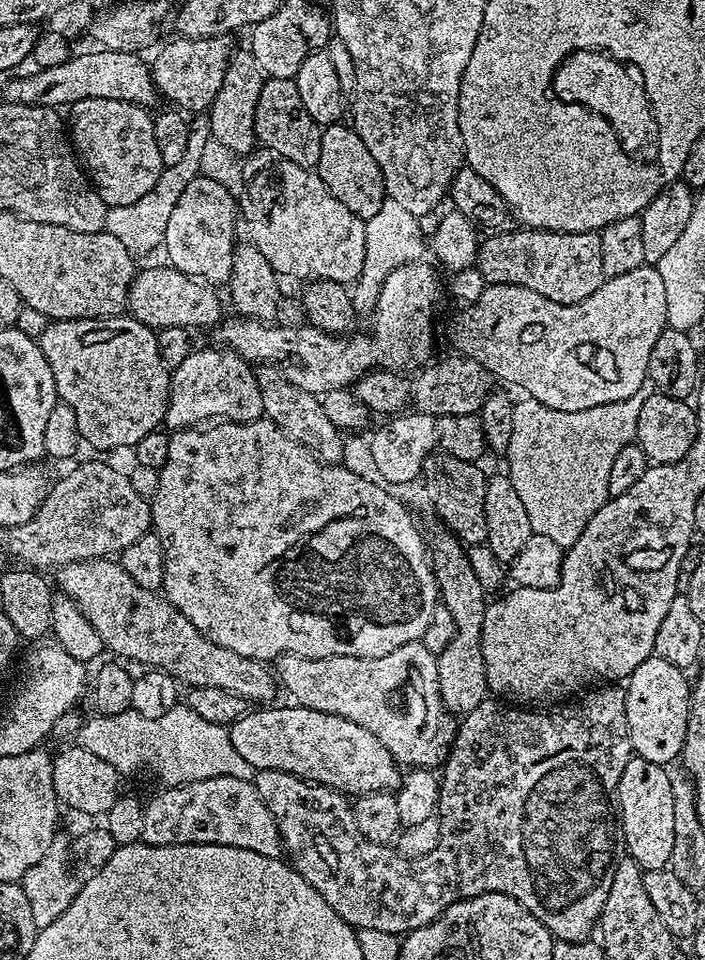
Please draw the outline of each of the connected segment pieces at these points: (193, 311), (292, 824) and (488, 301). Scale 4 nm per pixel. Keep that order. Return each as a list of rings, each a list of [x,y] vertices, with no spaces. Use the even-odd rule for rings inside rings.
[[[171,266],[164,268],[143,268],[132,277],[130,294],[128,295],[127,311],[138,322],[147,328],[159,330],[178,326],[189,330],[208,328],[219,325],[220,296],[215,287],[205,284],[202,280],[194,280],[191,276],[182,274],[182,270]],[[212,324],[212,325],[211,325]]]
[[[596,686],[591,690],[585,691],[579,698],[576,698],[581,698],[581,700],[573,699],[571,702],[568,702],[573,702],[573,704],[568,704],[565,708],[553,707],[551,710],[529,710],[527,707],[513,706],[511,703],[501,702],[496,698],[485,698],[480,705],[474,706],[473,709],[463,713],[462,719],[459,721],[456,729],[455,741],[449,751],[447,760],[445,760],[442,765],[442,775],[439,777],[440,799],[443,801],[438,809],[440,833],[438,834],[438,846],[434,846],[434,850],[430,850],[430,854],[422,854],[421,856],[401,856],[400,853],[396,851],[395,847],[387,844],[379,844],[378,842],[370,842],[370,838],[362,838],[362,833],[358,830],[358,825],[354,823],[354,814],[352,813],[349,797],[345,795],[345,793],[337,790],[337,788],[328,788],[325,784],[314,784],[311,780],[304,780],[300,776],[295,776],[294,774],[283,772],[282,770],[266,770],[265,768],[259,769],[259,771],[255,773],[254,783],[258,790],[258,794],[262,798],[262,802],[266,802],[266,810],[270,810],[270,814],[274,818],[274,822],[278,828],[278,834],[280,835],[282,852],[286,857],[287,863],[292,865],[292,869],[294,869],[299,876],[306,878],[306,882],[310,882],[310,886],[314,886],[314,890],[318,890],[318,894],[322,894],[322,898],[326,898],[326,902],[334,910],[334,914],[338,914],[354,929],[359,930],[365,928],[366,930],[386,930],[386,934],[394,934],[395,936],[403,937],[409,932],[413,932],[422,926],[426,926],[432,922],[434,918],[438,918],[454,902],[481,896],[487,892],[497,892],[498,894],[506,894],[510,898],[514,898],[514,902],[518,902],[523,908],[530,910],[530,914],[534,914],[534,918],[538,918],[538,922],[542,922],[542,926],[546,926],[546,930],[550,930],[550,934],[556,940],[578,942],[579,940],[589,939],[589,937],[593,935],[594,929],[597,927],[600,915],[602,914],[602,906],[606,906],[606,894],[610,894],[610,882],[614,882],[614,870],[616,869],[616,861],[618,859],[618,851],[616,852],[616,844],[618,848],[618,816],[614,811],[614,797],[616,794],[616,787],[618,786],[618,778],[622,778],[622,770],[626,770],[626,762],[630,762],[634,755],[632,743],[630,742],[630,726],[626,726],[626,698],[624,697],[624,694],[625,689],[620,686]]]
[[[643,266],[638,269],[627,271],[626,274],[620,274],[617,277],[610,277],[605,279],[602,286],[598,286],[598,290],[594,290],[594,294],[590,294],[590,298],[582,298],[582,302],[574,302],[573,304],[559,304],[558,302],[550,302],[550,298],[546,298],[542,294],[536,293],[534,290],[526,290],[526,286],[514,286],[513,284],[489,284],[483,290],[482,294],[476,299],[471,301],[452,321],[448,324],[448,340],[453,344],[455,351],[462,356],[469,356],[474,358],[474,362],[478,362],[482,366],[486,366],[486,370],[491,372],[497,381],[505,380],[508,384],[513,384],[516,388],[525,388],[527,395],[533,400],[542,402],[542,406],[550,406],[550,410],[566,410],[567,412],[577,412],[578,410],[590,410],[594,406],[606,406],[610,402],[622,402],[622,398],[630,398],[630,394],[641,391],[645,387],[648,379],[648,367],[650,366],[650,346],[656,339],[658,334],[668,327],[668,319],[666,318],[666,285],[658,278],[658,274],[651,267]]]

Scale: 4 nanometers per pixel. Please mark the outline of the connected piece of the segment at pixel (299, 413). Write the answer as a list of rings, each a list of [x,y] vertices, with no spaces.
[[[260,366],[255,369],[256,381],[262,394],[263,415],[272,420],[292,440],[297,440],[303,448],[309,448],[324,464],[339,464],[343,458],[345,437],[342,432],[326,418],[321,397],[306,390],[298,390],[294,382],[284,377],[275,366]]]

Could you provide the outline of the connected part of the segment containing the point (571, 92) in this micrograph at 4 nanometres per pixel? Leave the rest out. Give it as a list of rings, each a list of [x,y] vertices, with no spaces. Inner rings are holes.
[[[571,52],[556,67],[552,76],[552,92],[567,104],[581,104],[595,116],[601,116],[612,127],[615,143],[629,154],[640,154],[654,140],[654,117],[648,93],[639,79],[621,61],[603,52]]]

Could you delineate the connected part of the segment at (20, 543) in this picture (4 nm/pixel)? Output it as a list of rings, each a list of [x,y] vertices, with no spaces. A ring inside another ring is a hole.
[[[84,460],[48,489],[42,506],[22,526],[3,533],[4,548],[17,565],[33,570],[59,570],[75,560],[103,560],[115,557],[152,528],[150,500],[131,486],[127,471],[119,472],[112,464]]]

